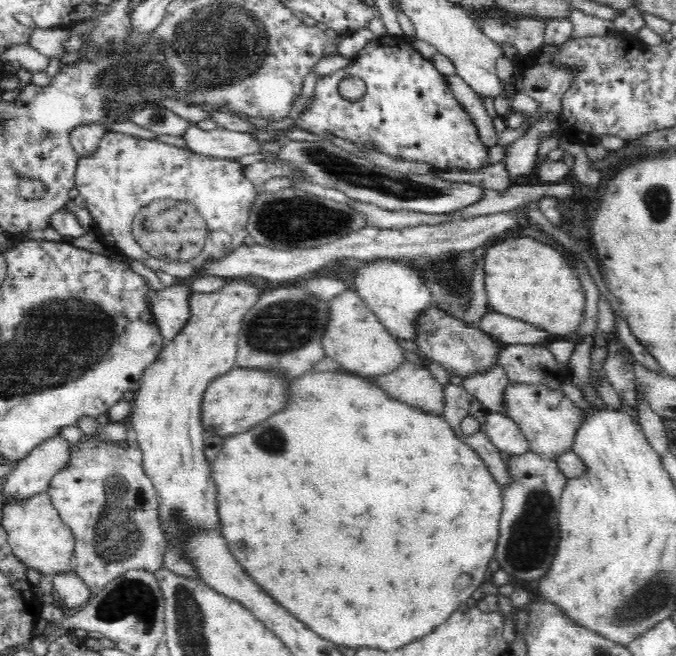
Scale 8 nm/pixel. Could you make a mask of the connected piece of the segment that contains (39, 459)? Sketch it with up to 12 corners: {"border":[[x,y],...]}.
{"border":[[63,437],[48,438],[15,464],[2,495],[46,493],[66,466]]}

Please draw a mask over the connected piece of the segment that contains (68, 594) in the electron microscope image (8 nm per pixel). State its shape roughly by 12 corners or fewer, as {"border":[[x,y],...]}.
{"border":[[74,571],[52,574],[53,591],[67,608],[80,608],[91,590]]}

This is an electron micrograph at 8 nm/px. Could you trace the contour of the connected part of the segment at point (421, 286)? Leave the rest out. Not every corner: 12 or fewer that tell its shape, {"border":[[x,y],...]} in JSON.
{"border":[[372,260],[355,291],[392,336],[412,342],[432,296],[416,269]]}

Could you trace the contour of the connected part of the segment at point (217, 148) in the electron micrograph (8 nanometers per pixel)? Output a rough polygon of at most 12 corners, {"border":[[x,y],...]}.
{"border":[[190,125],[182,137],[204,156],[236,160],[260,152],[250,133]]}

